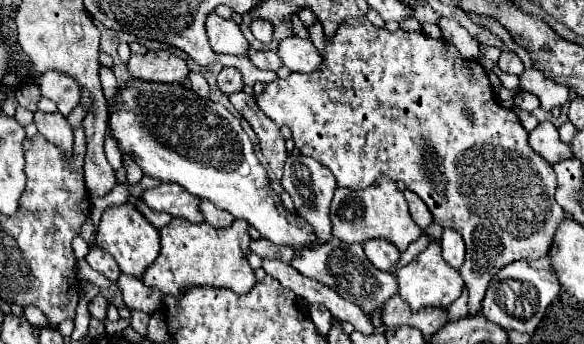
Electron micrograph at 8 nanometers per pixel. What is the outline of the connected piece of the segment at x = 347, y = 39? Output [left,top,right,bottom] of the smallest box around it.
[257,17,565,315]

